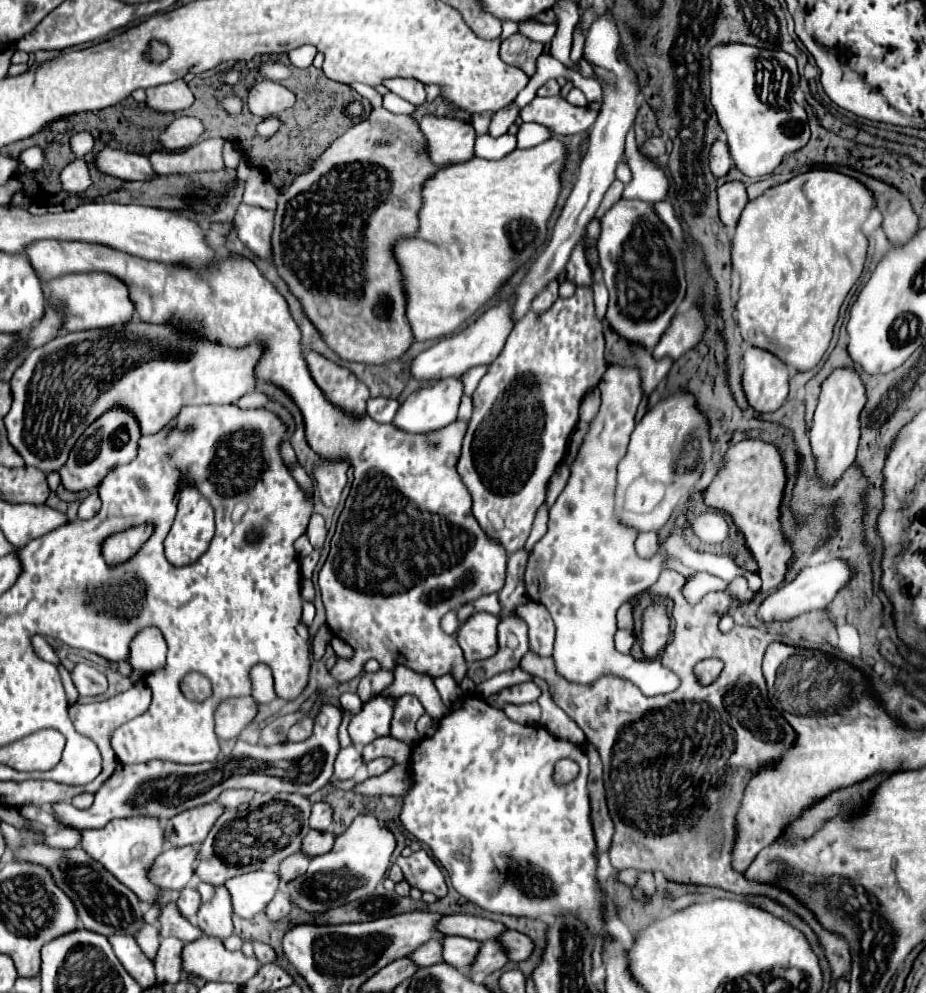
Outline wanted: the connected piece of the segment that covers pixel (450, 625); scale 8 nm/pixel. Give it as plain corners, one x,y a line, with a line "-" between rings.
457,609
449,611
449,613
441,619
441,627
443,627
443,631
449,633
449,635
453,635
453,633
457,631
457,627
459,627
459,621
457,621

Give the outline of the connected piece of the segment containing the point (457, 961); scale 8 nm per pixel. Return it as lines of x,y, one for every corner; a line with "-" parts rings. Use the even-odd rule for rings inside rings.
445,937
441,945
443,945
443,961
451,963
459,971
469,967
479,951
479,943
465,937

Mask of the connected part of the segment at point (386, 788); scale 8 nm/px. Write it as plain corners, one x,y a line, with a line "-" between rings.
393,765
385,775
365,779
355,787
357,793
363,795
393,795
393,797
403,797
405,791
411,787
411,773
407,765

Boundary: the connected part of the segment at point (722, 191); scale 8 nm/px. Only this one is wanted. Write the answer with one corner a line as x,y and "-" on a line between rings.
729,181
725,185
721,185
717,189
719,193
719,215
721,215
721,221
727,225
727,227
735,227
739,217
741,217
741,211
745,209
747,205
747,191
745,191
745,183
741,181

